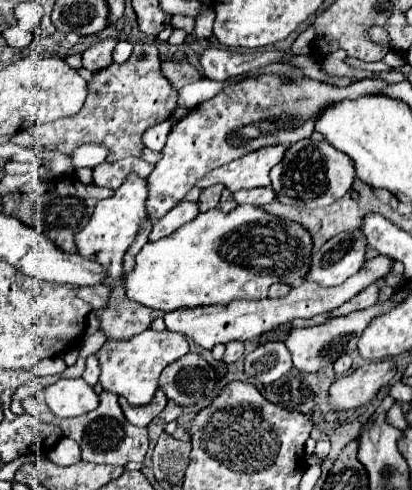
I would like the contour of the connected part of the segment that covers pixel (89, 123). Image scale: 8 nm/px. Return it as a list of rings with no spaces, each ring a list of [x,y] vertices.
[[[137,43],[125,63],[113,63],[107,69],[93,71],[93,77],[87,85],[87,99],[77,115],[35,125],[29,129],[29,133],[39,145],[65,155],[73,155],[73,151],[85,143],[103,145],[109,151],[107,163],[115,163],[127,157],[141,157],[141,151],[145,147],[141,141],[143,133],[149,127],[169,119],[177,109],[177,99],[179,91],[161,71],[161,57],[157,47],[150,43]]]

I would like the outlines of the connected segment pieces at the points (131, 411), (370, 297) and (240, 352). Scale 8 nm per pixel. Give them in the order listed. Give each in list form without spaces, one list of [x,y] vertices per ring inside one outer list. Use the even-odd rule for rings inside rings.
[[[157,391],[155,397],[151,399],[151,403],[141,405],[141,407],[135,407],[135,405],[127,403],[125,397],[119,397],[119,405],[129,423],[133,423],[137,427],[147,427],[151,423],[151,419],[155,419],[163,411],[163,407],[167,405],[167,397],[163,391]]]
[[[369,285],[365,291],[361,291],[361,293],[355,295],[353,299],[349,299],[345,305],[333,309],[329,315],[331,315],[331,317],[335,317],[335,315],[349,315],[349,313],[353,313],[353,311],[367,309],[367,307],[375,305],[377,295],[379,295],[379,287],[377,287],[377,285]]]
[[[231,341],[229,345],[227,345],[227,351],[225,351],[225,355],[223,355],[223,361],[225,363],[233,363],[233,361],[237,361],[239,357],[243,357],[245,355],[245,343],[243,341]]]

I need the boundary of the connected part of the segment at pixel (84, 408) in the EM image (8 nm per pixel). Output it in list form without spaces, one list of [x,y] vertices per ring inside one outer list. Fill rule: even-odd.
[[[59,379],[57,383],[45,387],[43,401],[57,417],[79,417],[93,411],[99,405],[99,397],[87,381],[79,379]]]

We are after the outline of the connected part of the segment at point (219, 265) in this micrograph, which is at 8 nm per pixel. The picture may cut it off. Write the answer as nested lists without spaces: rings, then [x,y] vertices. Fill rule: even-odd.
[[[239,205],[235,207],[233,211],[229,213],[223,213],[219,207],[211,209],[211,211],[205,211],[205,213],[199,213],[191,223],[179,227],[179,231],[171,233],[169,237],[163,237],[159,241],[149,241],[145,243],[145,247],[137,253],[135,257],[135,267],[133,271],[129,271],[125,275],[125,295],[131,299],[131,301],[137,301],[145,307],[151,307],[151,309],[161,309],[161,311],[175,311],[175,309],[181,309],[181,307],[195,307],[195,305],[229,305],[231,301],[237,301],[237,299],[265,299],[267,297],[267,289],[273,285],[273,283],[287,283],[291,287],[297,287],[307,269],[309,269],[309,259],[311,259],[311,235],[309,231],[305,231],[299,223],[293,223],[293,221],[285,221],[285,219],[279,219],[271,213],[265,213],[263,209],[259,207],[253,207],[253,205]]]

